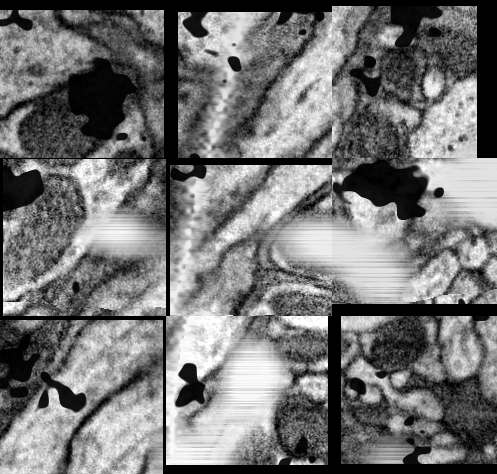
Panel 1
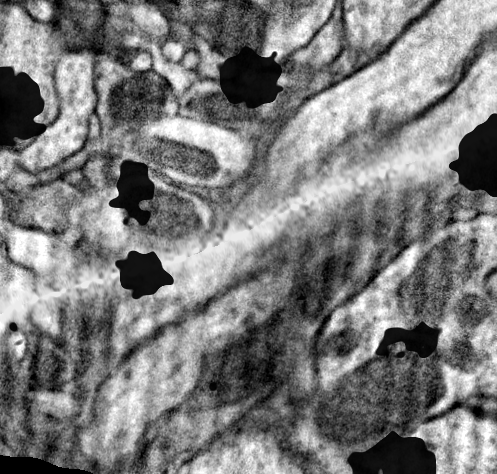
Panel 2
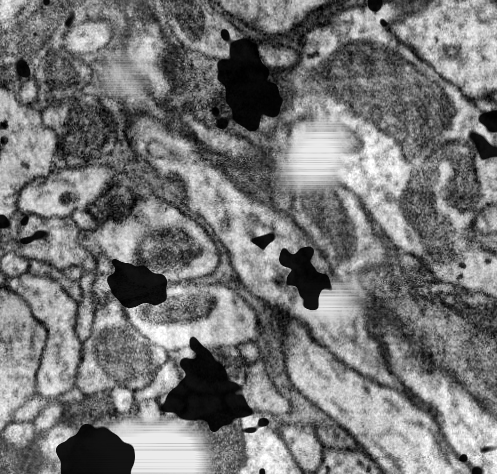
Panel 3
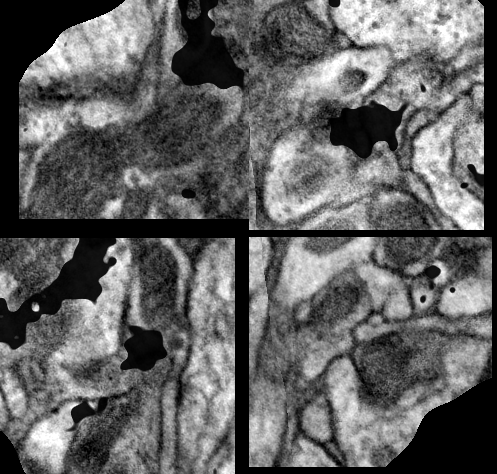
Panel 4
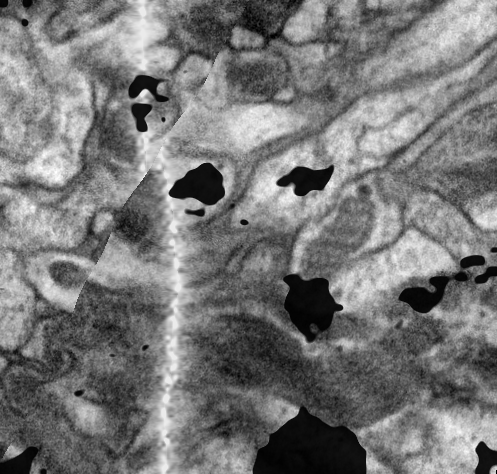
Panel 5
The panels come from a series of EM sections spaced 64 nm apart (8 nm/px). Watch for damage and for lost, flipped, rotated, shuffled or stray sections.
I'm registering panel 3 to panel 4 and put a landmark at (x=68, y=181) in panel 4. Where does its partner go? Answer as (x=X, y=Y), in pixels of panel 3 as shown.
(x=381, y=77)

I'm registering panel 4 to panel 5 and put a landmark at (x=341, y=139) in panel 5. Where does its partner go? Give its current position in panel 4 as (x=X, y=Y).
(x=229, y=364)

